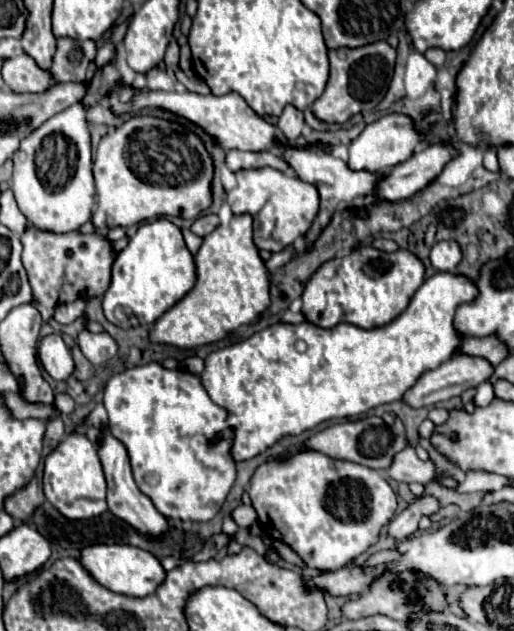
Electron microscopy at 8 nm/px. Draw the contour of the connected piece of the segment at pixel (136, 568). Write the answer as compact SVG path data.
M93 544L81 550L81 558L79 558L81 566L85 568L85 572L99 582L101 586L119 592L119 594L127 594L127 596L147 596L151 592L155 592L155 588L163 582L165 578L165 570L161 568L159 560L153 554L147 554L145 550L139 550L135 546L107 546L107 544Z

